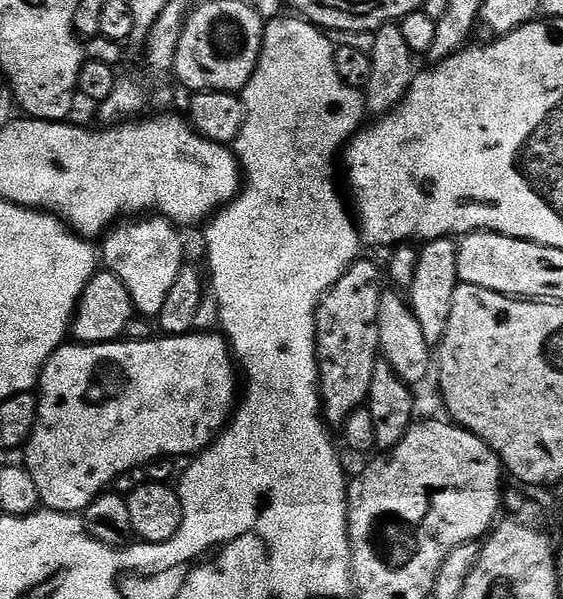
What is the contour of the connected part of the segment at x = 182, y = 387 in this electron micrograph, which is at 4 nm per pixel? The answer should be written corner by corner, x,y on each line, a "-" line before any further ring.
210,330
158,338
140,343
64,345
49,357
37,388
39,416
35,431
25,447
25,466
33,481
37,481
44,508
86,512
88,505
129,469
164,457
194,457
207,450
226,428
237,403
237,367
226,338

